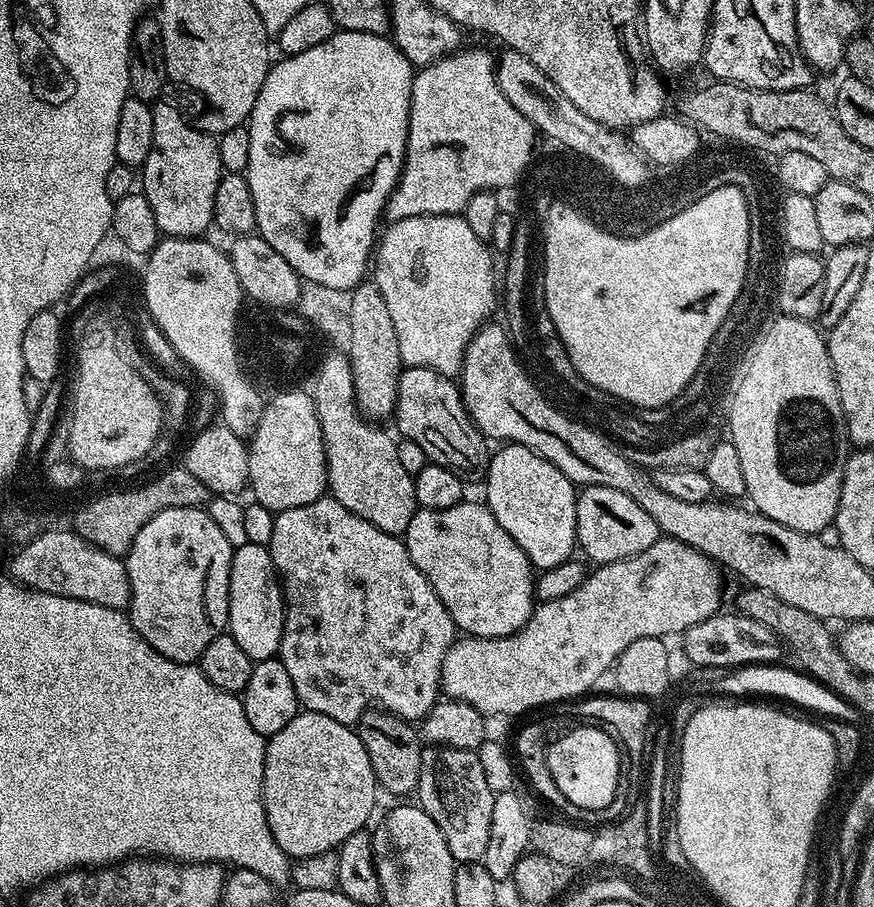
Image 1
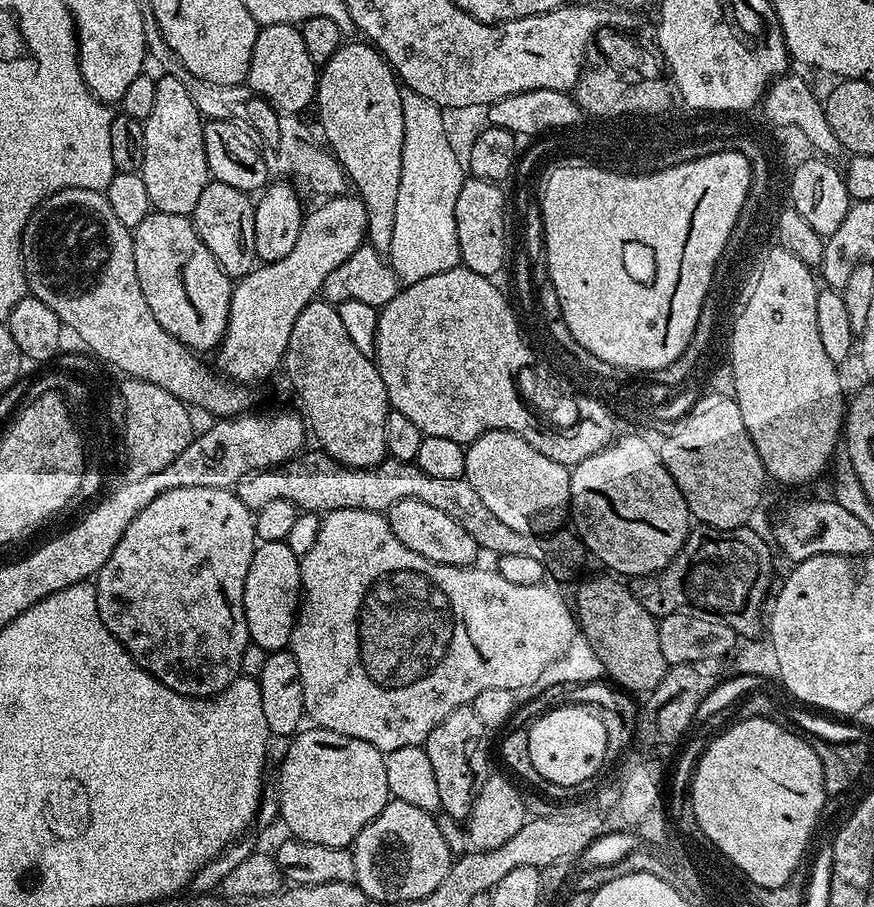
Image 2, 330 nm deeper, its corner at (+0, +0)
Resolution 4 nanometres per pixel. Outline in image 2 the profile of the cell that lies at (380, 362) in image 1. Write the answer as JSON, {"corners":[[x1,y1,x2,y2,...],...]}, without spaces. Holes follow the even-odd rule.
{"corners":[[362,42,343,43,334,58,330,58,330,62,319,69,314,112,320,115,320,128,328,139,327,147,343,168,351,185,356,186,355,195,366,206,367,243,374,251,388,254,391,253,394,242,394,214,398,210,398,185,401,182,402,137,405,133,402,88,387,60,373,45]]}

